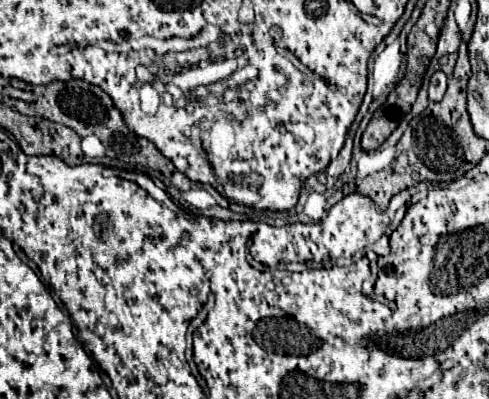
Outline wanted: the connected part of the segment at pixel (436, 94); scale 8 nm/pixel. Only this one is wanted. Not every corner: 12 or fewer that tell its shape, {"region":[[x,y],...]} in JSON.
{"region":[[436,71],[430,79],[428,99],[440,101],[446,93],[446,75]]}

